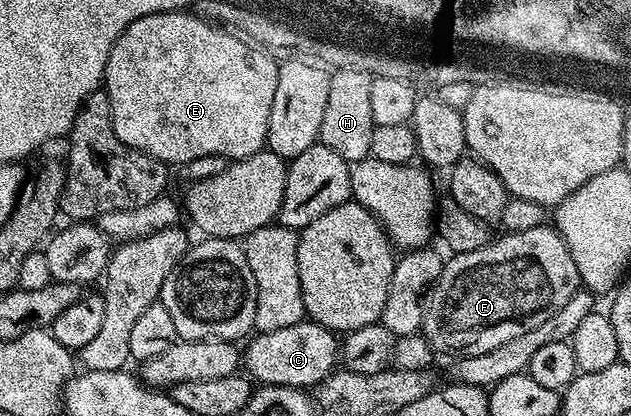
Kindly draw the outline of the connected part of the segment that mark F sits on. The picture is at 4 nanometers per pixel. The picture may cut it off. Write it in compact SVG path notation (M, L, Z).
M544 224L530 232L504 233L502 237L496 242L495 239L488 241L486 246L477 248L477 252L465 252L446 259L421 331L432 351L439 353L440 350L450 356L493 352L493 348L505 344L505 340L513 340L513 336L521 336L521 332L529 332L529 328L537 328L537 324L549 320L553 312L561 312L569 296L580 289L577 264L573 264L573 256L554 225Z

